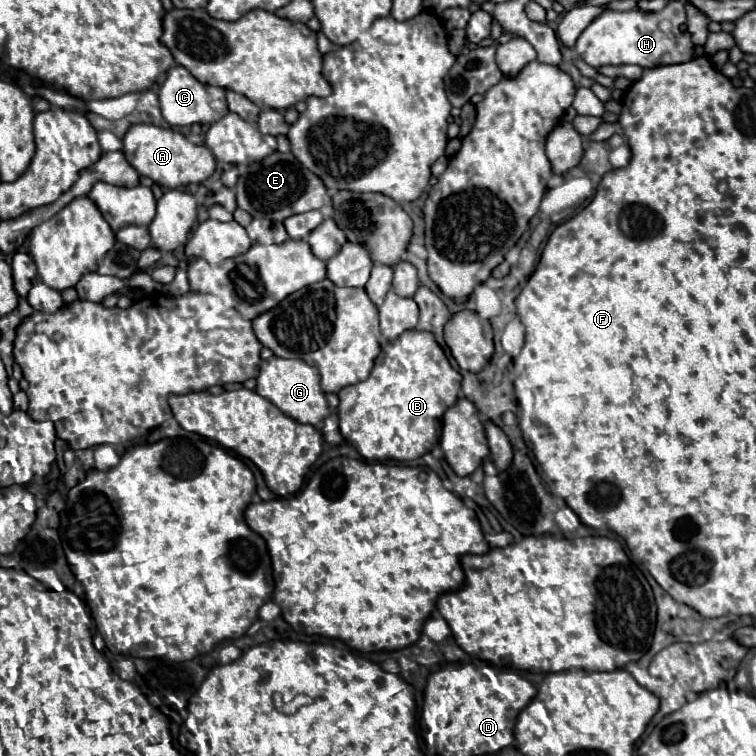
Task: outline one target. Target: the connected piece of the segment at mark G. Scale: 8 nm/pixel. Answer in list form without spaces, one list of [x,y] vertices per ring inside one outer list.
[[[270,357],[262,361],[260,373],[256,377],[256,393],[272,401],[282,413],[288,417],[308,423],[308,425],[318,425],[324,421],[330,411],[326,403],[326,395],[320,389],[320,373],[316,367],[300,361],[300,359],[282,359],[282,357]]]

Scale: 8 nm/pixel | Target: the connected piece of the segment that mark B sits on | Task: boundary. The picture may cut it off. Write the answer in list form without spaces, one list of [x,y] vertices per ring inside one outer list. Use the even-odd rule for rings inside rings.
[[[408,331],[398,339],[388,341],[380,355],[376,357],[374,369],[366,381],[356,385],[348,385],[340,389],[340,433],[342,437],[356,447],[356,451],[368,461],[412,461],[428,453],[440,439],[440,417],[448,405],[456,403],[460,391],[462,375],[450,365],[446,353],[436,343],[432,333],[424,331]]]

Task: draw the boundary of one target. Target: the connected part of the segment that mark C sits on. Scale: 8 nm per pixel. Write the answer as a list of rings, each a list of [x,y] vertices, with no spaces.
[[[174,65],[162,87],[160,87],[160,109],[164,119],[170,125],[192,125],[192,123],[214,123],[226,115],[229,110],[226,102],[226,96],[222,87],[212,87],[208,83],[198,81],[186,67]]]

